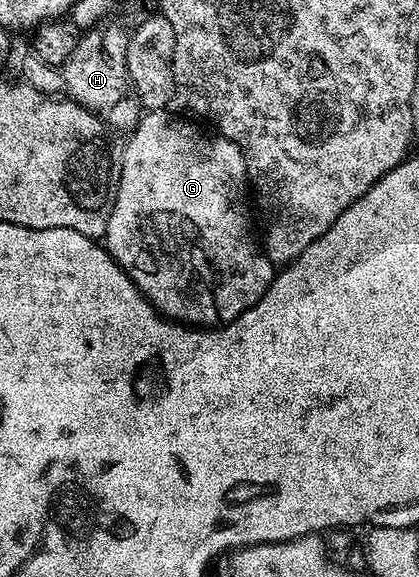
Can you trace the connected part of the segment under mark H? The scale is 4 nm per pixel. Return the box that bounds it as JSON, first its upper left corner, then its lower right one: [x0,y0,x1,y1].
[60,22,141,131]

